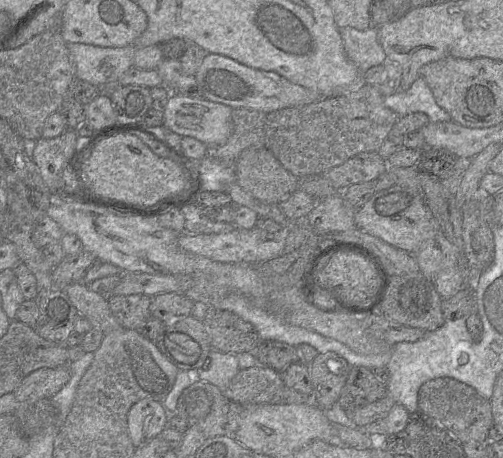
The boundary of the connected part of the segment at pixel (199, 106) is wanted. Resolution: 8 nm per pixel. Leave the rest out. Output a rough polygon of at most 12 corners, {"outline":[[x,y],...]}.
{"outline":[[172,93],[164,126],[207,147],[233,131],[232,108]]}

